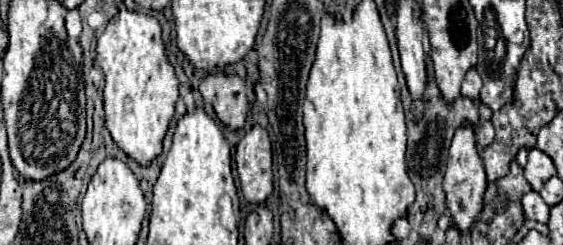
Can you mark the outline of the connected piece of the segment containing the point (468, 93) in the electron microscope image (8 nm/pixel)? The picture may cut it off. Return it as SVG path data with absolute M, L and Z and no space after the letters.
M469 70L465 80L463 80L463 86L461 86L461 96L465 98L471 98L471 100L479 100L479 94L481 94L481 88L483 88L483 82L477 74L477 70Z

